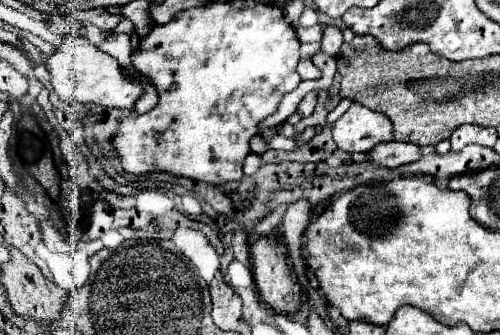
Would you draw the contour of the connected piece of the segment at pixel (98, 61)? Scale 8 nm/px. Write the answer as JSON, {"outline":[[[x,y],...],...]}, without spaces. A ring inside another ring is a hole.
{"outline":[[[69,33],[55,47],[55,53],[47,59],[47,69],[51,73],[51,85],[55,93],[71,97],[71,103],[79,105],[101,105],[101,107],[117,107],[117,109],[133,109],[135,101],[141,95],[141,87],[127,81],[121,75],[121,65],[115,57],[99,51],[95,45],[87,43],[83,35]]]}

